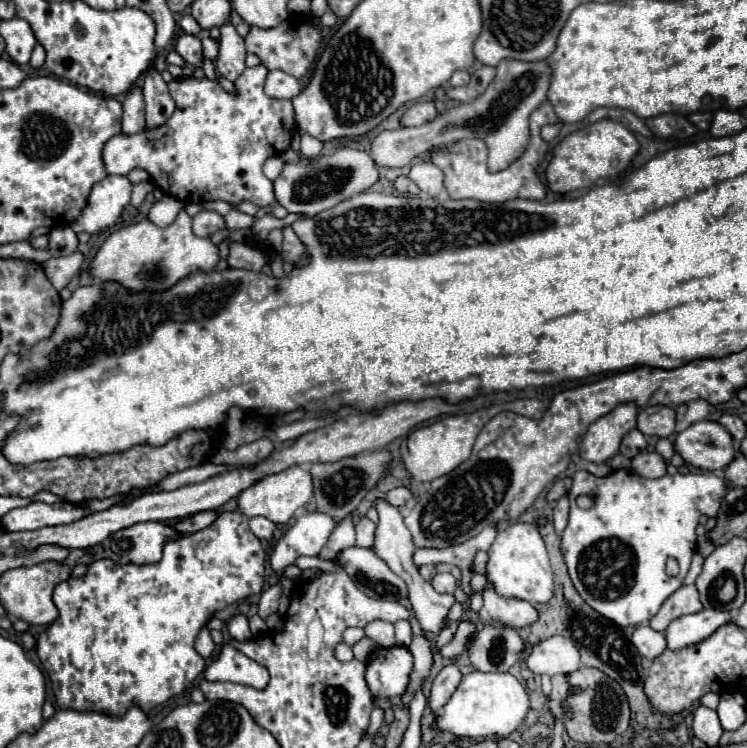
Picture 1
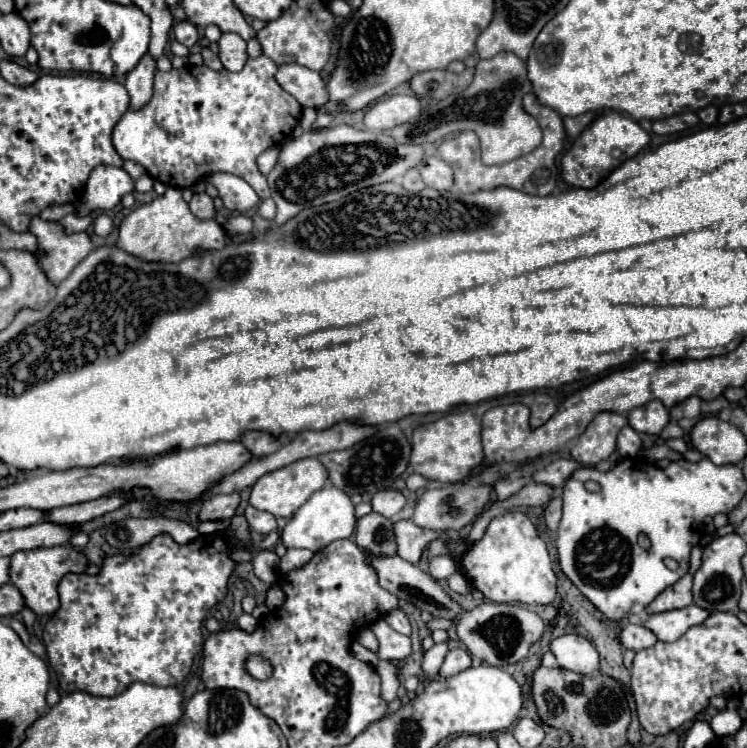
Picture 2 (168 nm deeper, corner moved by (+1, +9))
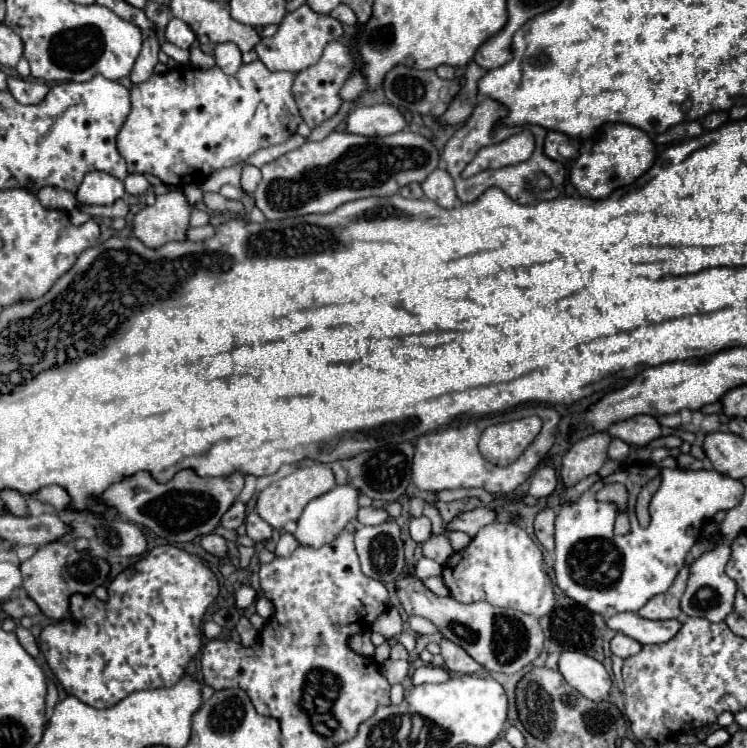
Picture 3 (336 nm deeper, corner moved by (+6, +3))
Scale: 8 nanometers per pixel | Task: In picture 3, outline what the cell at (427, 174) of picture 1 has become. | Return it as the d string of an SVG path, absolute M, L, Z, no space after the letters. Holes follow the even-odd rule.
M434 169L422 183L424 195L440 207L454 207L456 205L456 191L454 191L454 181L444 169Z

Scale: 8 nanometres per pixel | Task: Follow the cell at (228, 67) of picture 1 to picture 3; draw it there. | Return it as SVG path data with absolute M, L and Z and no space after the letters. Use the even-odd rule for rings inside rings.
M220 43L214 49L214 59L224 73L234 75L242 65L242 51L234 43Z

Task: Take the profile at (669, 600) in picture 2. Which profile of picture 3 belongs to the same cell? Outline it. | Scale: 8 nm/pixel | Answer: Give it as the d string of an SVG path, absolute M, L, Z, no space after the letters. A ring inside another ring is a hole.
M684 565L676 577L676 581L672 583L672 587L662 593L652 597L640 611L638 615L644 619L676 619L682 615L680 611L680 597L684 593L686 587L686 579L688 579L688 565Z

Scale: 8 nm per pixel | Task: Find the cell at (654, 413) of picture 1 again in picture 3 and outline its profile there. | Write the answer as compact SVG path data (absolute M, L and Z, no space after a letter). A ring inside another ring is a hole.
M636 415L626 421L614 423L608 433L630 445L648 445L652 439L660 437L660 423L652 415Z

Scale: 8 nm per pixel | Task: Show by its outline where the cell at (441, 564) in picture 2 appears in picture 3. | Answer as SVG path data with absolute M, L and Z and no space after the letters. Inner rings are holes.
M422 557L418 563L416 563L416 577L418 579L428 579L428 577L440 577L442 575L442 565L432 561L432 559L426 559Z

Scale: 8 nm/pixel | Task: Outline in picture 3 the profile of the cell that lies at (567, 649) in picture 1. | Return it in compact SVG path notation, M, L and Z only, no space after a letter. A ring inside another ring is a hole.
M562 651L558 669L564 675L564 679L574 689L578 689L584 697L588 697L592 701L608 697L610 687L612 687L610 675L600 661L588 657L586 653Z

